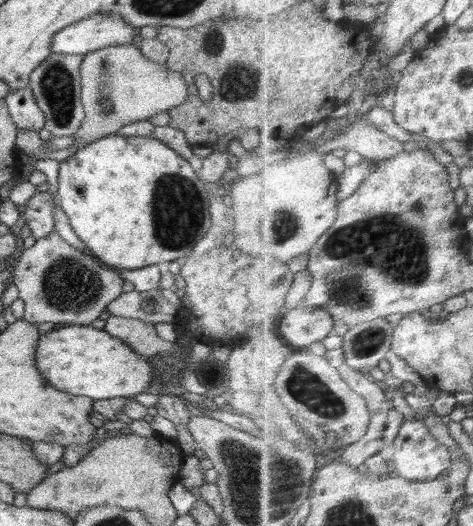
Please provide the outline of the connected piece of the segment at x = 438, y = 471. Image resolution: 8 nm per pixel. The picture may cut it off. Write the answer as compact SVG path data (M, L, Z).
M406 421L394 442L395 474L406 481L438 481L453 467L453 452L444 444L425 421Z

